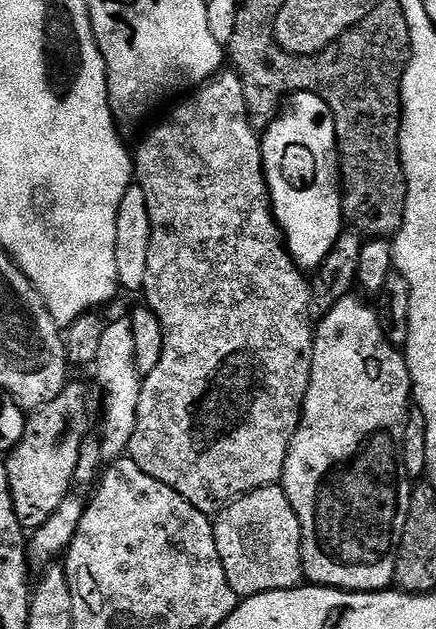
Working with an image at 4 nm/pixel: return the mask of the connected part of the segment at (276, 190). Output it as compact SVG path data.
M297 92L287 99L286 105L263 131L260 144L264 175L268 181L268 195L272 198L272 215L284 234L284 245L297 266L305 272L315 270L334 248L341 230L345 229L342 190L338 185L338 155L336 152L336 129L330 108L316 94Z

